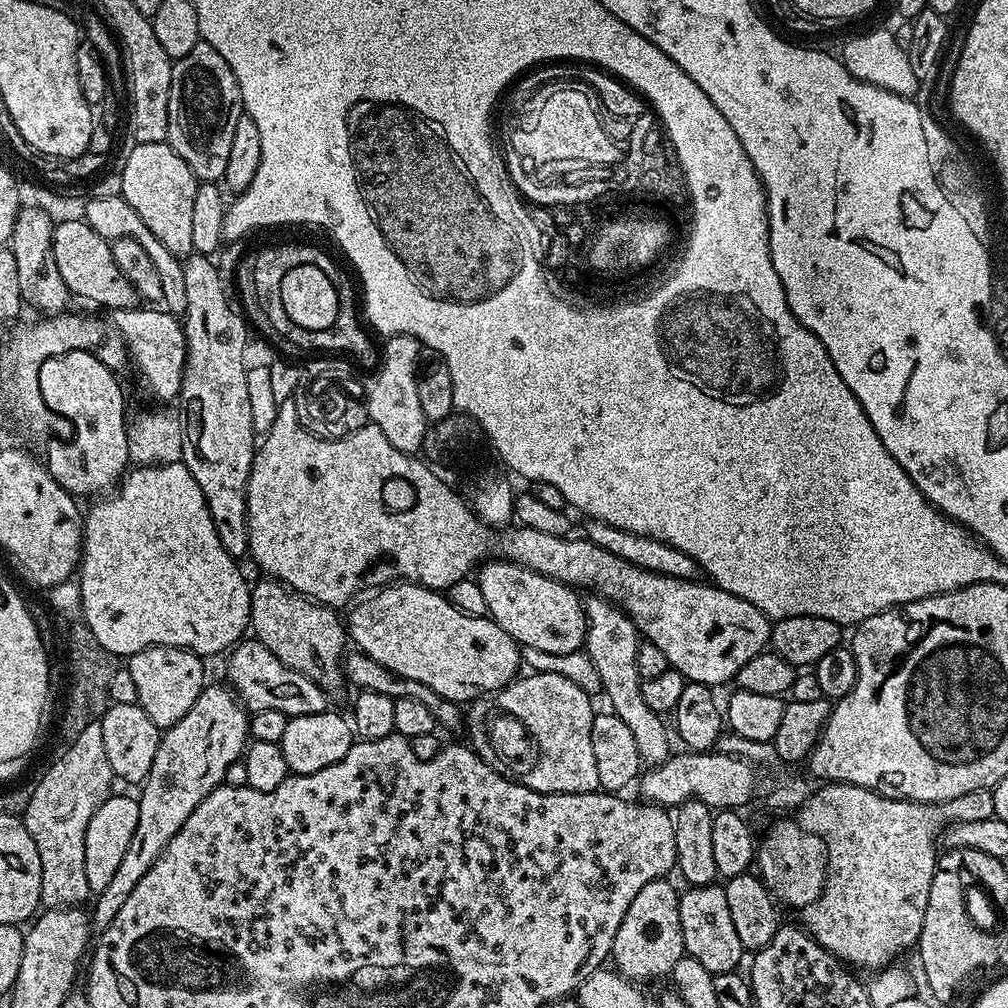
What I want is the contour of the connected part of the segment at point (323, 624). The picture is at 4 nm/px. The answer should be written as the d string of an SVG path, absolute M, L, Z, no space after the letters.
M260 578L257 584L251 585L251 589L248 622L254 639L262 642L278 662L310 678L325 692L335 694L340 687L345 687L342 661L346 651L346 624L341 613L289 590L279 580Z

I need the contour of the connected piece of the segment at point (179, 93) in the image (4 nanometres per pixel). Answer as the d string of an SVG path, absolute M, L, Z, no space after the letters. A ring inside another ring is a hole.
M203 42L194 46L190 54L175 61L170 82L170 122L167 143L190 166L200 182L223 181L226 161L234 139L234 126L242 115L238 82L226 66L226 58Z

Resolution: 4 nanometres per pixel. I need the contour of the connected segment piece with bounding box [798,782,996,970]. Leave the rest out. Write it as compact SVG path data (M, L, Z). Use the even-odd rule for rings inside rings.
M828 782L817 787L798 809L800 827L813 832L824 843L826 853L824 887L803 913L807 932L830 954L853 969L889 967L899 952L906 951L912 943L913 947L920 939L926 902L930 898L930 882L938 859L938 837L951 825L991 820L995 814L994 798L987 788L958 794L958 798L943 800L940 804L921 804L919 800L880 796L853 784Z

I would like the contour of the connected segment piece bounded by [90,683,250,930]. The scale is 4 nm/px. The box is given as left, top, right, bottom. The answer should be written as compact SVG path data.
M209 683L200 691L198 702L186 710L186 718L161 735L158 754L154 754L154 766L150 766L150 774L138 792L140 809L134 838L130 838L130 846L126 846L126 854L118 865L114 879L107 884L106 890L98 893L96 905L90 908L93 929L103 930L114 922L114 914L122 910L134 886L138 886L142 874L146 874L146 870L160 857L170 838L182 830L182 822L194 814L198 802L202 802L206 794L224 783L226 770L243 757L249 743L248 717L249 713L231 688L219 688Z

